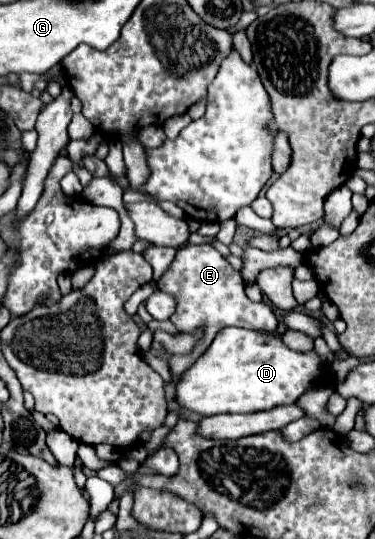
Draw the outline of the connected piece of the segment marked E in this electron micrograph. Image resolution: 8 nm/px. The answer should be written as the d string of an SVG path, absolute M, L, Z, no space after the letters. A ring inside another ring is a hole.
M185 245L177 251L173 263L161 275L157 285L159 285L159 289L165 289L165 293L173 293L173 297L177 301L177 311L173 313L171 323L181 333L195 333L197 329L201 329L201 341L197 343L197 349L193 349L193 353L177 355L177 357L169 359L173 377L183 373L183 369L191 367L193 361L213 341L213 337L229 325L245 327L245 329L253 329L253 331L277 329L280 321L273 313L273 307L265 301L255 303L255 301L247 299L244 284L246 283L243 281L240 271L235 270L213 245Z

